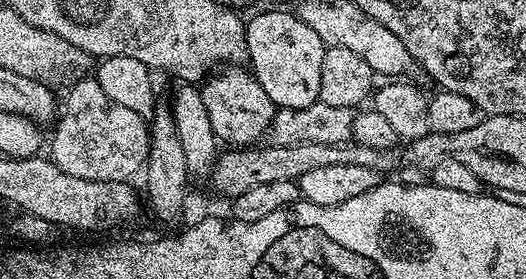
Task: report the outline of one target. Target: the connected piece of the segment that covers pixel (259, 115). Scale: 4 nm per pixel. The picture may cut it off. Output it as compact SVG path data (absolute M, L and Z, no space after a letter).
M224 67L213 72L203 82L200 94L202 103L206 103L210 127L214 127L221 142L229 141L227 144L232 147L248 147L257 142L254 140L271 128L278 108L270 95L262 91L262 83L258 83L244 67Z

